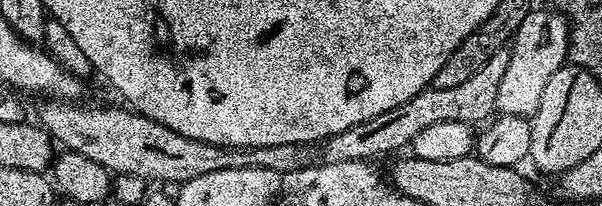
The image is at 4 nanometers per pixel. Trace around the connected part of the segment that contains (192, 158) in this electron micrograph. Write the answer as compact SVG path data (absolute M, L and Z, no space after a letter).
M499 48L466 82L449 88L429 86L414 94L410 102L394 106L394 110L385 110L342 134L315 144L287 144L286 146L262 146L261 148L223 148L208 142L198 142L182 134L174 134L166 126L141 116L127 107L87 108L84 102L61 102L55 98L43 101L38 123L48 131L57 145L69 152L86 154L86 158L98 162L106 171L121 176L138 174L138 178L149 182L161 180L164 184L179 186L198 178L202 174L214 174L214 170L246 170L261 168L274 170L281 174L309 168L315 164L333 164L334 162L379 161L379 156L388 156L391 152L407 149L421 130L427 130L438 122L466 122L473 126L487 121L496 112L498 85L510 66L510 51Z

